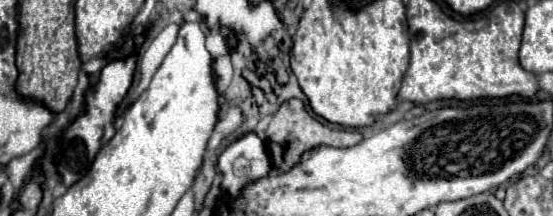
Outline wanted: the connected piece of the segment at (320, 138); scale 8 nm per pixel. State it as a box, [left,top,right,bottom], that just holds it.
[266,99,360,171]

